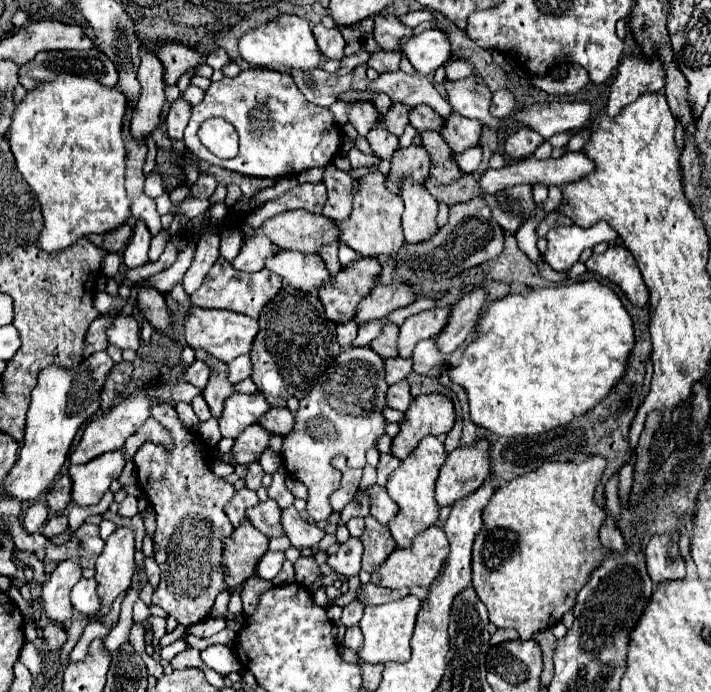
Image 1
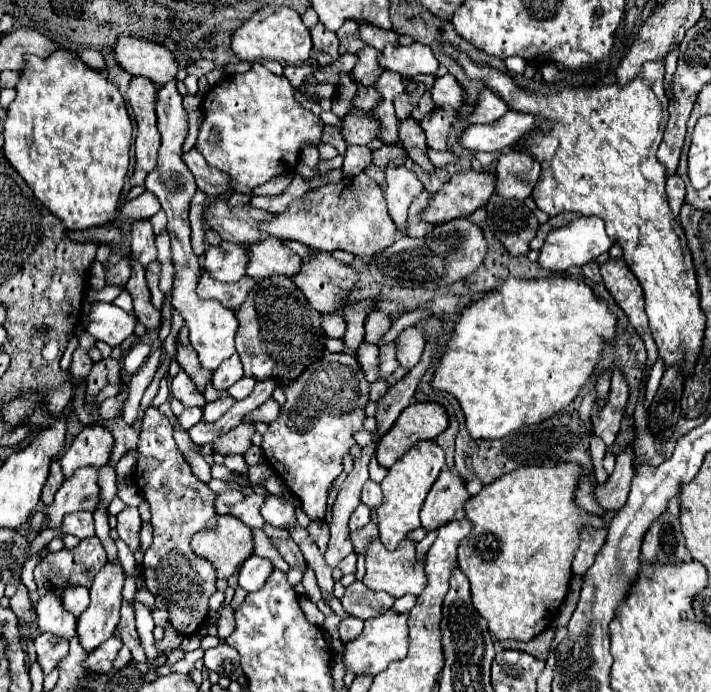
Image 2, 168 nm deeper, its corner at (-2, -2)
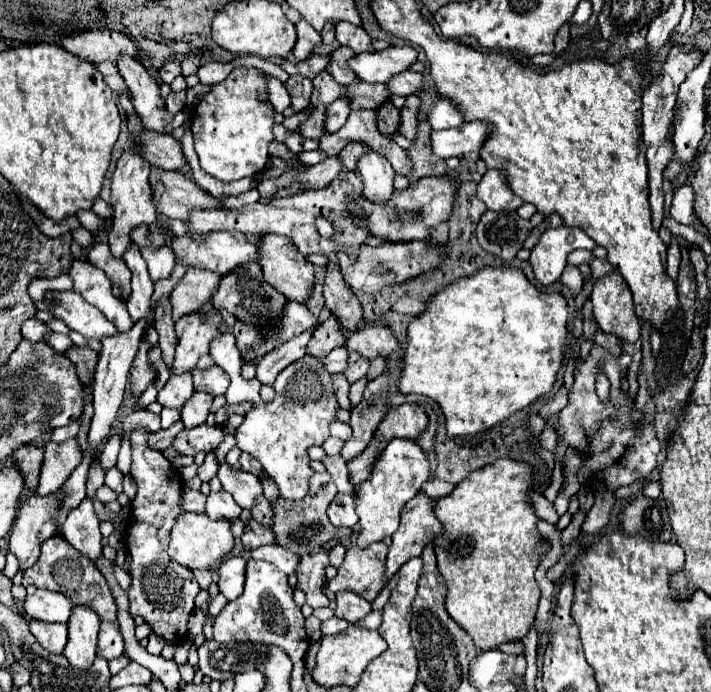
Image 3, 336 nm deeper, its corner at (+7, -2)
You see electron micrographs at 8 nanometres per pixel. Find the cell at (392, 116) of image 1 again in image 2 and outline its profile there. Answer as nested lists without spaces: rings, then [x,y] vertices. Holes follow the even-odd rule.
[[[363,110],[343,118],[339,124],[339,132],[347,144],[369,144],[375,138],[377,128],[377,120]]]

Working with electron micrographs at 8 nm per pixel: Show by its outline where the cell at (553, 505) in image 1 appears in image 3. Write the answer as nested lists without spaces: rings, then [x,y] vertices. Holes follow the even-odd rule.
[[[504,460],[484,466],[484,470],[472,472],[462,480],[452,494],[436,502],[436,518],[444,522],[446,532],[436,542],[438,570],[448,582],[446,610],[448,614],[474,638],[480,650],[498,648],[502,642],[522,640],[534,622],[534,614],[540,602],[540,588],[534,580],[534,572],[540,566],[540,558],[546,556],[534,552],[536,546],[546,538],[538,532],[538,516],[530,504],[530,490],[534,484],[534,468],[525,462]]]

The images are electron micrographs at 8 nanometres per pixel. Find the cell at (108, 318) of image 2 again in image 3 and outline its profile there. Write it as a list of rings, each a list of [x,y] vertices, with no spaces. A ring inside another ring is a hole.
[[[46,292],[46,298],[54,298],[56,306],[52,308],[52,314],[70,330],[80,332],[84,338],[92,340],[104,340],[112,334],[116,334],[116,326],[92,304],[88,304],[78,292]]]

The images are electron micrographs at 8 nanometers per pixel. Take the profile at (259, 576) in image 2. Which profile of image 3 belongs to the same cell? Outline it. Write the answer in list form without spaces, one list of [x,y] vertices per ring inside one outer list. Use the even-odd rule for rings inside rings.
[[[240,556],[226,558],[220,564],[218,588],[228,600],[234,600],[234,598],[238,598],[242,594],[242,590],[244,590],[244,574],[246,574],[246,560],[240,558]]]

